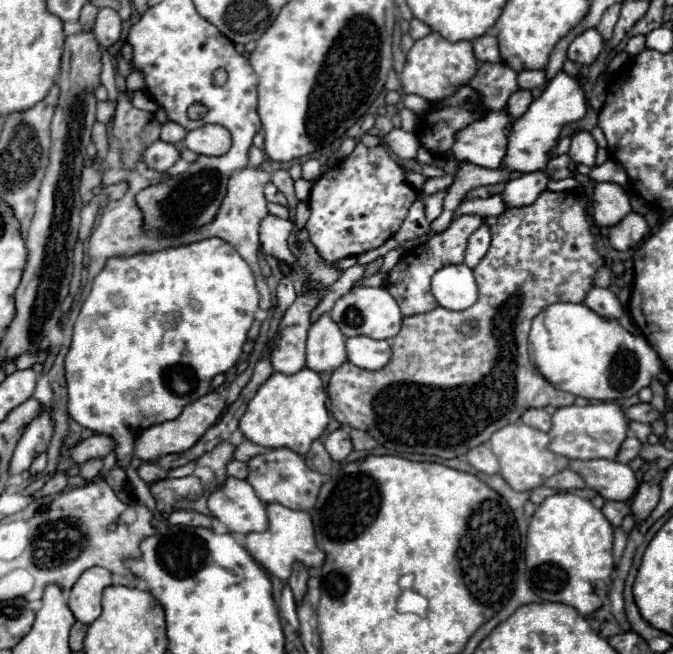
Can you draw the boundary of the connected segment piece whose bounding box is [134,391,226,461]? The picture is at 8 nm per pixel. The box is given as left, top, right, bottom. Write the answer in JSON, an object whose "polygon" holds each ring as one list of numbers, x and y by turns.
{"polygon":[[212,391,196,401,192,401,190,405,184,407,182,415,178,419,172,419,172,421,164,421,160,425,152,425,148,429,144,429,138,437,136,437,136,445,134,445,134,455,142,461,152,461,152,459,158,459,158,457,164,457,168,453,184,453,188,451,216,421,218,417,222,415,222,409,226,407,224,399]]}

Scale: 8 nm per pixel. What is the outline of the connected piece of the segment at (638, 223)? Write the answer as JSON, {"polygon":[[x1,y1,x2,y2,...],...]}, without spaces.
{"polygon":[[630,213,628,217,624,217,620,225,610,229,610,245,618,251,626,251,642,243,648,233,650,233,650,227,646,223,646,217,638,213]]}

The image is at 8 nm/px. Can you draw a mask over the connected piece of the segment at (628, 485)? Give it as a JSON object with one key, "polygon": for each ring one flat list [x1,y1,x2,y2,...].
{"polygon":[[570,459,568,469,578,473,586,485,598,491,606,501,628,501,638,487,634,471,618,461]]}

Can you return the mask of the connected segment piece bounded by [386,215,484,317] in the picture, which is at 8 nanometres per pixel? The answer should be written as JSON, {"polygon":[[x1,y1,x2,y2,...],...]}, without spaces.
{"polygon":[[462,215,460,219,452,221,450,227,446,231,442,231,440,235,434,235,432,239,428,239,426,243,418,245,416,249,404,253,400,257,400,261,388,271,388,279,386,279,386,289,388,293,396,299,396,303,402,309,404,317,410,315,418,315,418,313,428,313,432,309,438,307,432,291,430,291,430,281,432,275,442,269,444,265,452,265,452,263,462,263,464,261,464,251,466,251,466,243,468,237,484,223,482,217,478,215]]}

